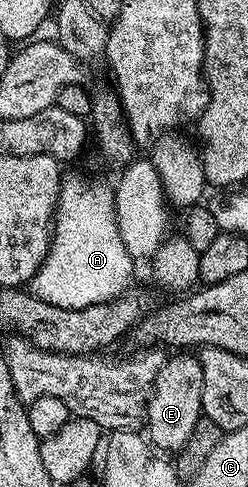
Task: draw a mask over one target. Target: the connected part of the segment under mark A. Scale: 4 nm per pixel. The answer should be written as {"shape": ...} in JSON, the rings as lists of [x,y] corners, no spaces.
{"shape":[[[63,177],[58,193],[58,207],[54,209],[50,247],[36,276],[28,283],[33,295],[59,308],[84,309],[89,305],[104,304],[131,289],[130,277],[134,274],[134,266],[135,259],[131,258],[128,250],[124,248],[124,240],[120,240],[120,228],[116,228],[113,189],[94,178]]]}

